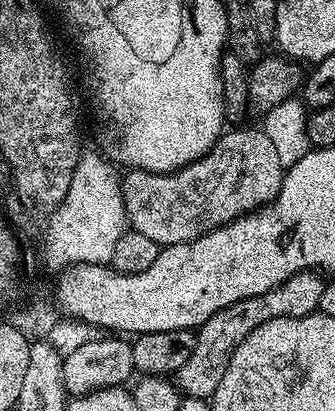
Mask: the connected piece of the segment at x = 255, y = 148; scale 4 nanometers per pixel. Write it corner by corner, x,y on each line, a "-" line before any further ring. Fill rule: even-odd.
246,126
231,127
234,128
231,132
230,129
223,131
212,150
208,150
208,154
188,166
177,168
175,172
145,172
139,168
127,171
121,177
121,182
129,227
135,232
145,234
147,238
152,238
152,242
159,246
179,244
222,228
228,222
255,212
277,198
279,190
282,189
284,169
276,154
276,146
272,146
268,134
261,127
242,127

